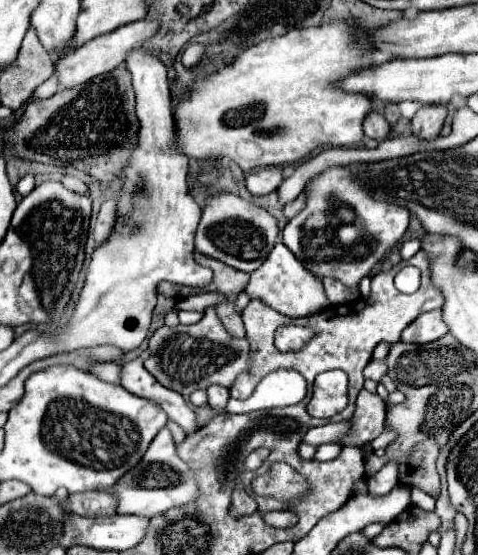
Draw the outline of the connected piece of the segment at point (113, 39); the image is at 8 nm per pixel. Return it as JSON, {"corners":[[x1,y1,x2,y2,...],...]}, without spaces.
{"corners":[[142,19,142,21,134,21,134,23,128,23,128,25,122,25,118,27,116,31,112,33,106,33,106,35,100,35,88,43,84,43,82,47,74,49,70,55,62,57,56,65,56,75,60,79,60,87,62,89,70,89,78,83,86,83,88,79,92,77,98,77,102,73,110,73,112,69,120,67,128,53,140,45,144,45,148,39,152,39,156,33,158,33,158,27,160,27,160,21,158,19]]}

